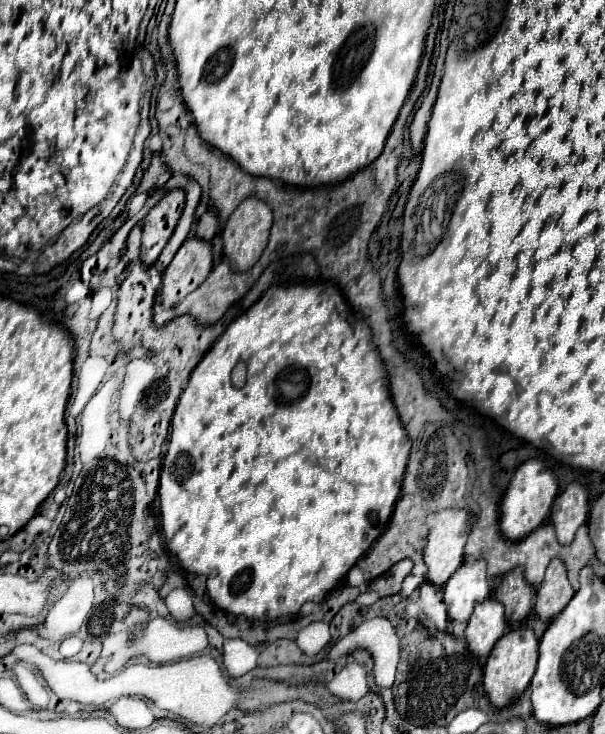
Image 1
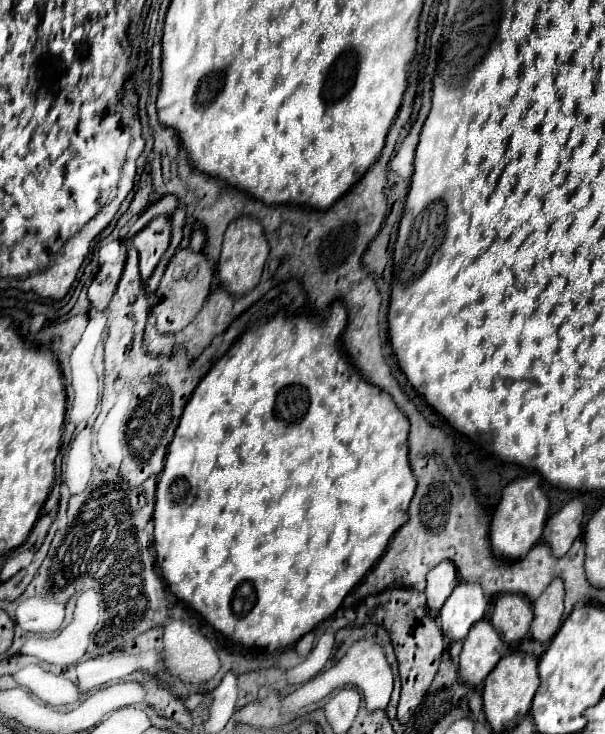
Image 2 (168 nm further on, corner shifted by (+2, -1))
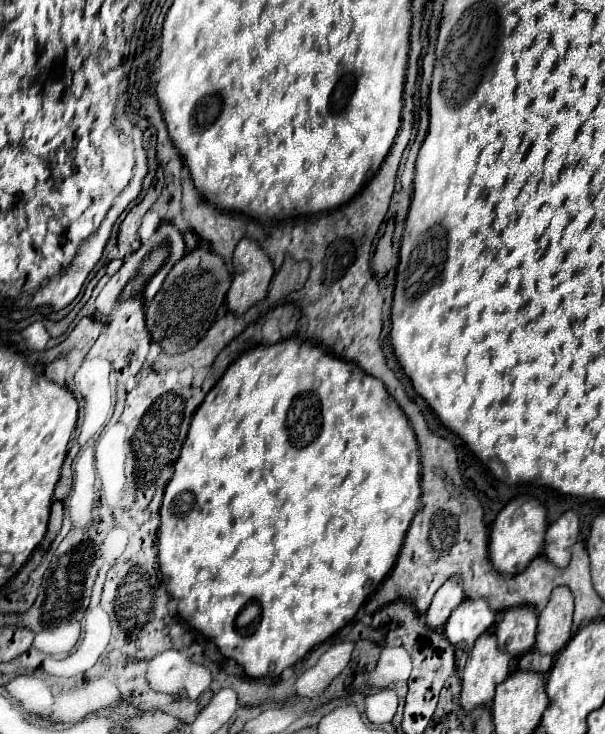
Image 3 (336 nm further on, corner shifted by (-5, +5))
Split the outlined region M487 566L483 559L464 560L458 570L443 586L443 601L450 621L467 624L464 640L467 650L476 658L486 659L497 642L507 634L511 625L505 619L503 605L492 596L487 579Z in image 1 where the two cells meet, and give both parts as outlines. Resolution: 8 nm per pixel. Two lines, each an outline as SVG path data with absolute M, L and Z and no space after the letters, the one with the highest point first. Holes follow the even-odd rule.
M483 559L464 560L443 586L443 601L450 621L468 624L474 606L492 596Z
M493 596L474 606L465 629L467 650L476 658L486 659L497 642L507 634L511 625L505 619L505 610Z

